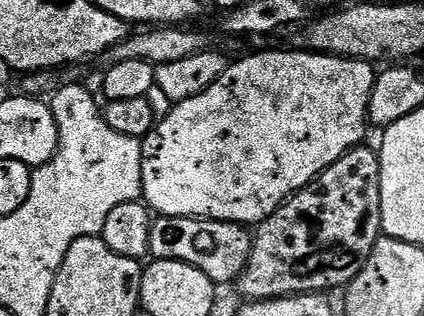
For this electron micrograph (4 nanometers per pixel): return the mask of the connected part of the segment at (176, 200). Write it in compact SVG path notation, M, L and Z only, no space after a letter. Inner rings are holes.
M254 53L230 63L224 73L210 87L195 97L184 99L173 106L166 118L159 120L142 141L142 197L155 214L164 217L196 217L207 221L232 221L235 225L254 227L271 217L290 198L325 169L332 167L350 149L363 144L368 130L370 100L374 90L376 69L369 61L353 61L347 57L329 57L326 53Z

